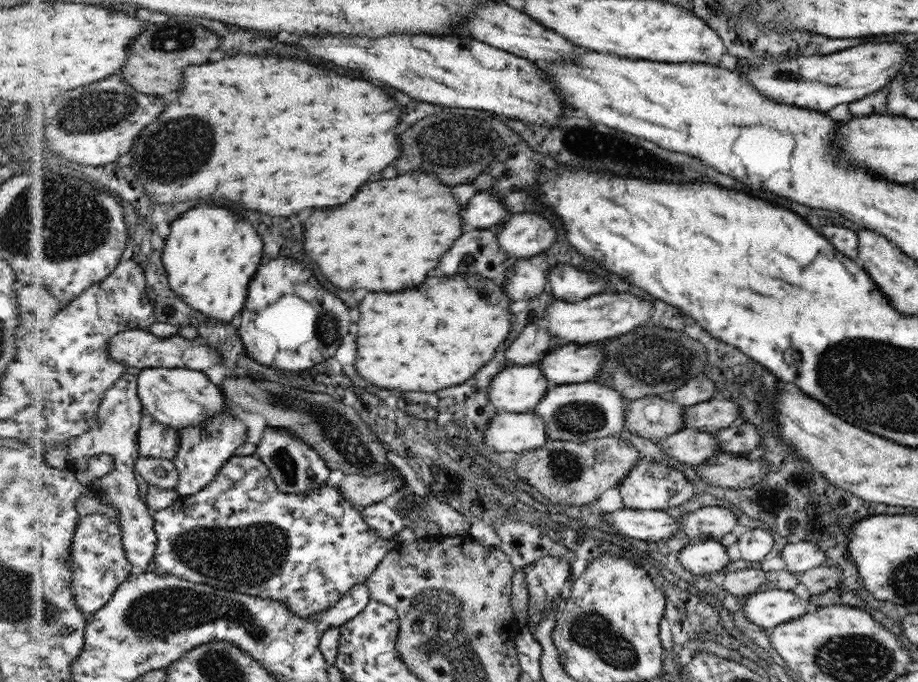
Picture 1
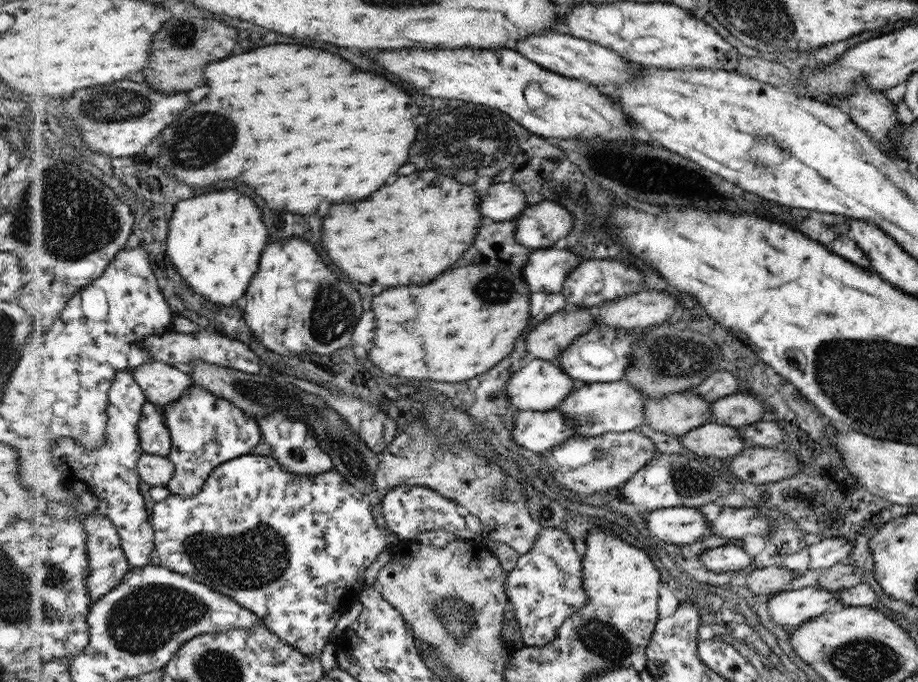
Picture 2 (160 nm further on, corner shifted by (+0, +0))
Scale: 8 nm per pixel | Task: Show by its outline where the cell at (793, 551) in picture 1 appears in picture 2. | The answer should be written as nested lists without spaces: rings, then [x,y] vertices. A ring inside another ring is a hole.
[[[844,537],[824,538],[820,543],[807,546],[811,561],[809,568],[830,568],[835,564],[848,562],[853,544]]]

